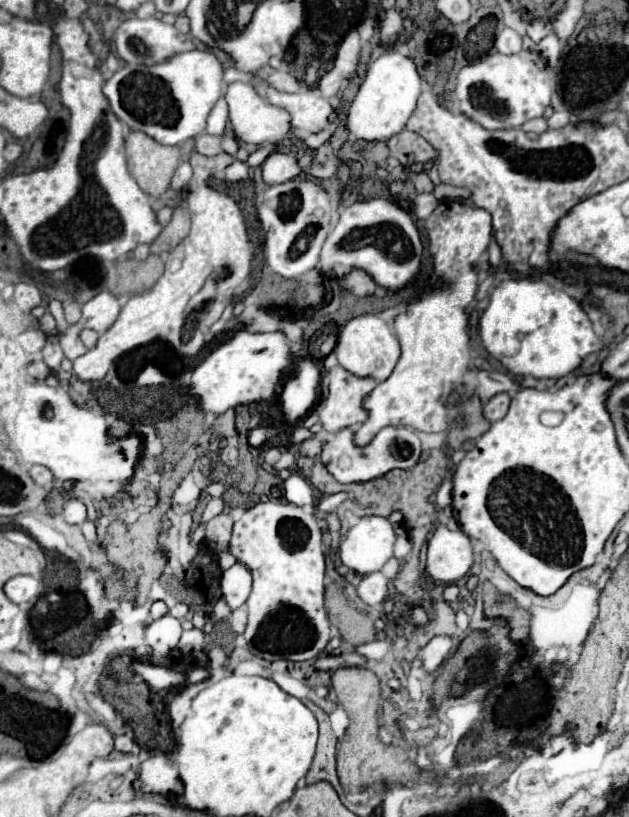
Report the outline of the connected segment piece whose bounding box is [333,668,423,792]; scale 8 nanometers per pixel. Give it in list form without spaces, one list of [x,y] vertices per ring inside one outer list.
[[[339,668],[333,674],[333,690],[339,704],[347,710],[351,724],[345,738],[337,748],[337,772],[345,790],[355,792],[377,780],[409,782],[421,776],[421,768],[409,760],[409,748],[383,744],[379,740],[379,702],[381,702],[381,680],[367,668]]]

